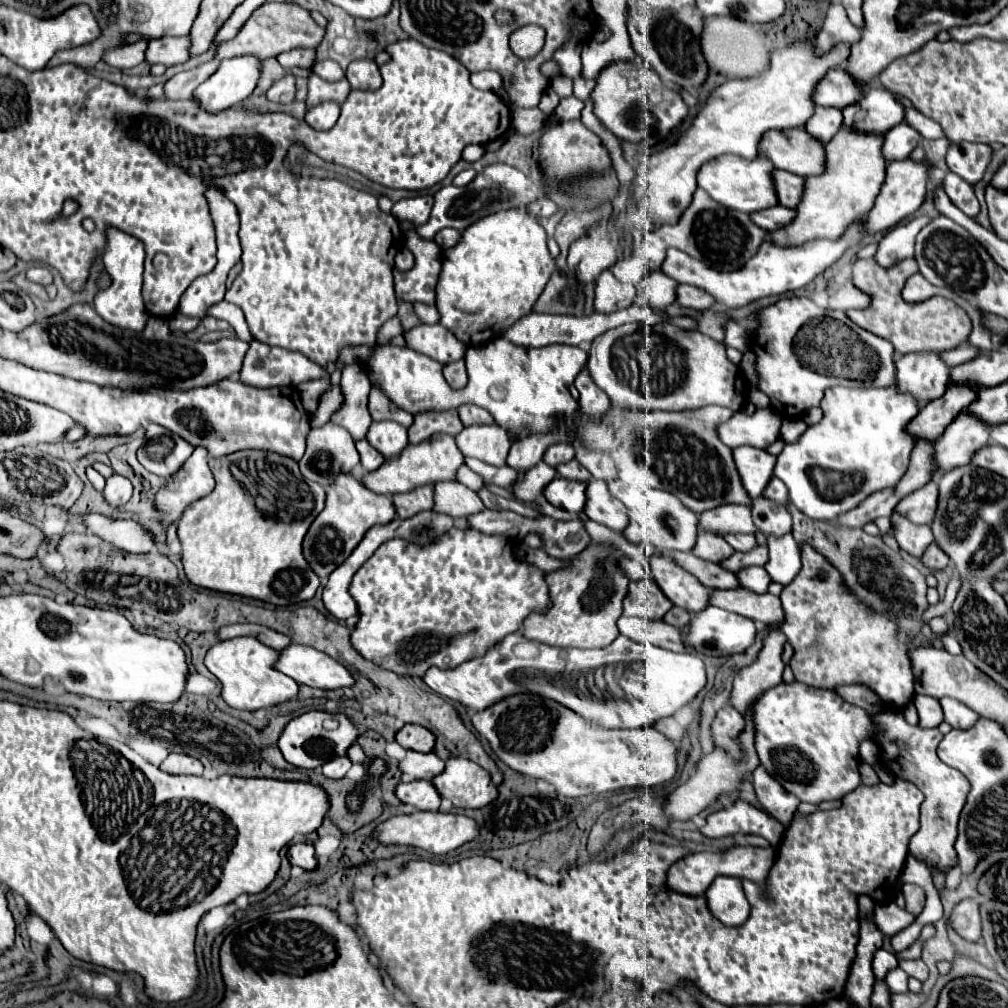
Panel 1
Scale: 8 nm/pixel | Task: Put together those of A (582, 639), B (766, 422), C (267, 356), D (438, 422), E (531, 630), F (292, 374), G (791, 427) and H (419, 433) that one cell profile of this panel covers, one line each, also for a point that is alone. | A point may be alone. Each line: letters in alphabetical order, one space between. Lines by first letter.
A E
B
C F
D H
G

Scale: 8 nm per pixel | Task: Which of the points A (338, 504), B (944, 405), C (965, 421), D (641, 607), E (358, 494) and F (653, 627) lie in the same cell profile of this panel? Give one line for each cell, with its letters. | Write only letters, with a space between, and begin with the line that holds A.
A E
B
C
D
F

